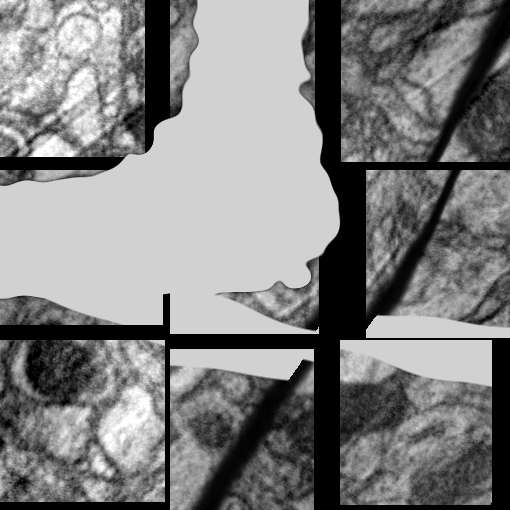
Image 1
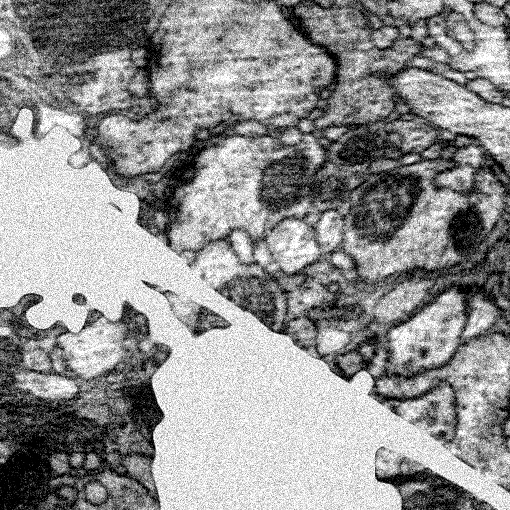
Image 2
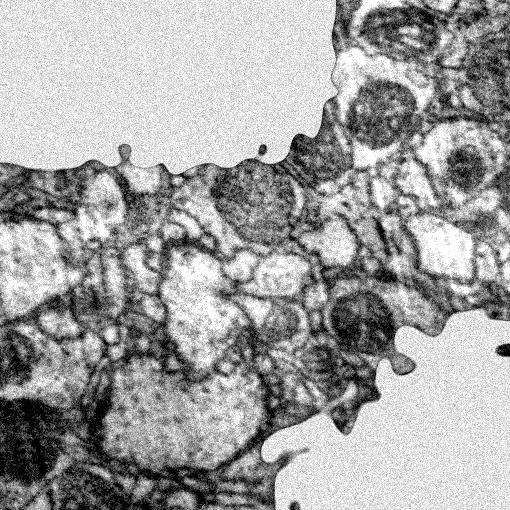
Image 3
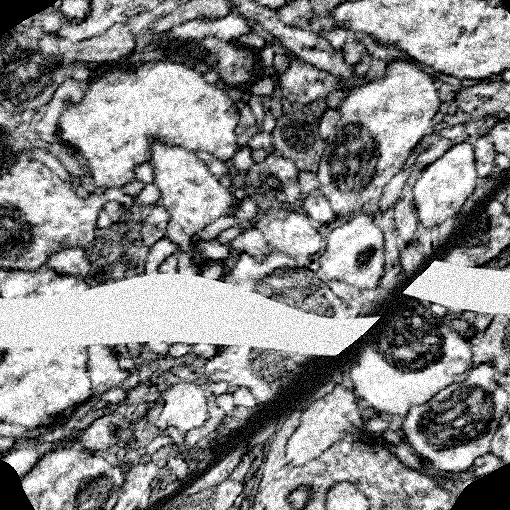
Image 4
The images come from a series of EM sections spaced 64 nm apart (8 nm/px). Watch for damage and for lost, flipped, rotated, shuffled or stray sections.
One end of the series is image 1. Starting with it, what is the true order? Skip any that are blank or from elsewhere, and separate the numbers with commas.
1, 4, 3, 2

